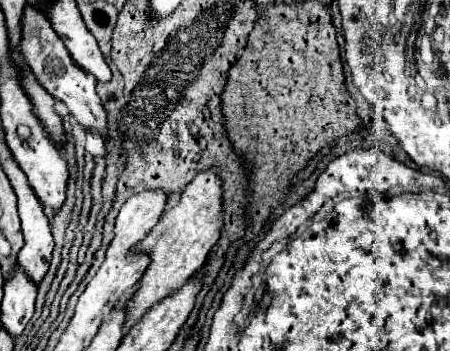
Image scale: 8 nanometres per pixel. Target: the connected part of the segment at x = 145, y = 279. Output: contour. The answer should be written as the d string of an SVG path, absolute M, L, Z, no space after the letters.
M206 170L200 172L182 192L176 206L164 212L160 222L154 226L154 230L138 244L138 254L146 254L150 258L150 264L142 276L142 280L136 284L136 292L126 302L126 318L124 318L124 334L128 334L146 314L152 306L162 302L166 296L176 292L180 286L184 286L190 278L190 274L198 272L210 248L218 240L218 232L222 226L222 190L220 190L220 178Z

